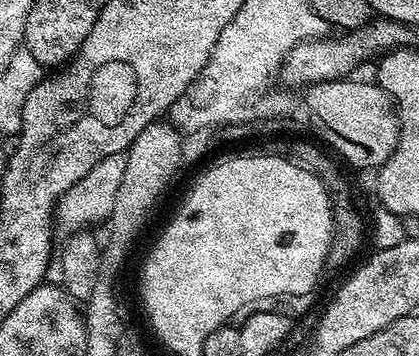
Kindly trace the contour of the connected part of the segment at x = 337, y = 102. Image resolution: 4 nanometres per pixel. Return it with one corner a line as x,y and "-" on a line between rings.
357,77
332,79
326,83
312,84
304,92
305,107
309,110
309,119
317,126
317,131
356,169
377,169
388,161
393,150
397,148
397,138
401,132
401,124
397,121
397,108
393,106
393,98
376,83
360,83

